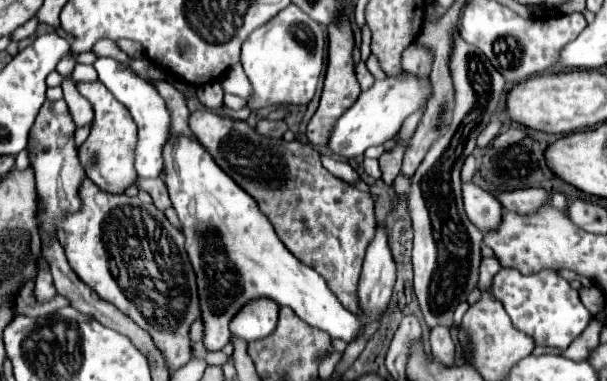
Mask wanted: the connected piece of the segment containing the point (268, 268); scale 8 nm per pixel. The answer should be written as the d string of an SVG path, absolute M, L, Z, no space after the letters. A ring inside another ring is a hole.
M179 138L165 148L167 190L185 236L185 250L197 276L199 318L203 322L203 346L209 352L229 344L229 322L253 300L267 298L289 306L303 322L327 332L331 338L353 342L361 330L359 318L349 312L329 286L309 290L309 266L297 260L277 238L271 222L261 214L257 202L241 190L205 154L199 142Z

